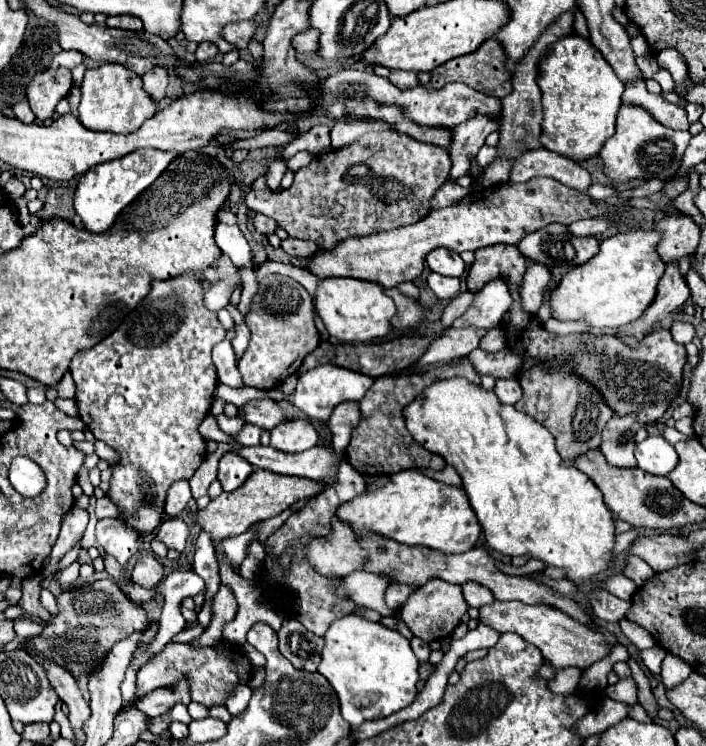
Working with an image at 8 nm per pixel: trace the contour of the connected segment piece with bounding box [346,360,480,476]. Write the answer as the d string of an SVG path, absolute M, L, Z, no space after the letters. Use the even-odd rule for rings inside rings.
M464 360L460 364L448 364L448 366L446 364L430 366L428 370L420 372L420 374L418 372L400 372L400 374L376 378L372 388L360 400L362 420L360 420L356 432L352 432L352 440L346 448L346 460L362 476L390 476L404 468L412 468L412 466L432 468L432 470L444 468L446 462L440 454L426 450L412 438L412 434L406 428L404 414L402 414L402 410L426 390L426 376L462 376L472 384L480 384L480 374L476 374L476 370L472 368L472 364L468 360Z

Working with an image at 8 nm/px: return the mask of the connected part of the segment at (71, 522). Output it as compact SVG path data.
M72 506L70 512L62 518L62 530L60 530L58 542L52 548L50 558L46 558L46 562L44 562L42 578L54 578L54 572L56 572L60 558L80 542L86 526L88 526L88 510Z

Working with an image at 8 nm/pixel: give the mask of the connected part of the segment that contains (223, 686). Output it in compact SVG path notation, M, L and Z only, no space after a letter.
M220 642L210 648L194 648L190 644L166 644L162 652L158 652L148 664L144 664L138 672L136 680L136 700L142 700L148 692L178 682L180 678L190 680L190 696L194 702L210 708L212 704L224 704L226 696L238 684L248 682L248 672L254 672L254 666L246 658L242 646Z

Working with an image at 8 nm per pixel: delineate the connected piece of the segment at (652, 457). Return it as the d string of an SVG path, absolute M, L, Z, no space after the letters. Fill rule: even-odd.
M648 436L636 446L636 460L638 468L656 476L668 476L678 464L678 454L662 436Z

